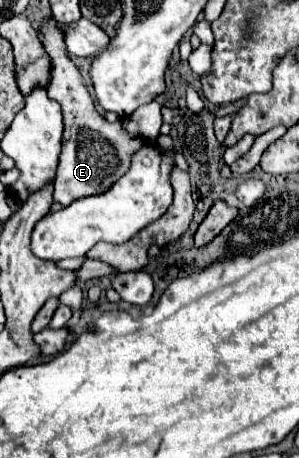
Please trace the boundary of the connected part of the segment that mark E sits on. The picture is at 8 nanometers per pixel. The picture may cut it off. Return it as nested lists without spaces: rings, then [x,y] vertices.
[[[46,16],[44,24],[40,28],[40,42],[50,56],[50,82],[46,86],[48,96],[58,100],[62,106],[62,116],[64,116],[64,134],[62,134],[62,154],[60,154],[60,164],[56,170],[56,182],[54,182],[54,200],[60,202],[62,206],[72,204],[78,198],[98,194],[106,190],[118,176],[126,172],[130,166],[130,152],[136,152],[146,140],[140,136],[130,136],[122,130],[120,122],[110,124],[100,116],[94,108],[92,96],[88,88],[84,86],[80,72],[76,64],[70,60],[66,46],[64,46],[64,36],[60,28],[56,26],[54,16]]]

